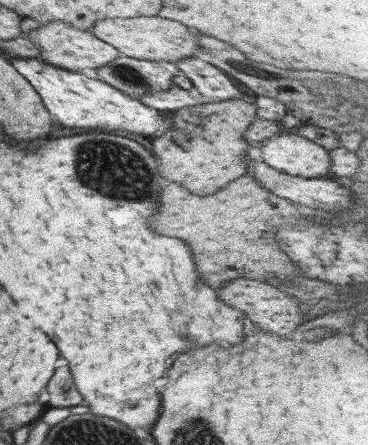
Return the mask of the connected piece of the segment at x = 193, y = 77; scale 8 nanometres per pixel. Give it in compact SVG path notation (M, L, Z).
M191 56L180 59L175 64L201 95L209 99L228 100L239 95L239 89L233 84L231 77L206 61Z

